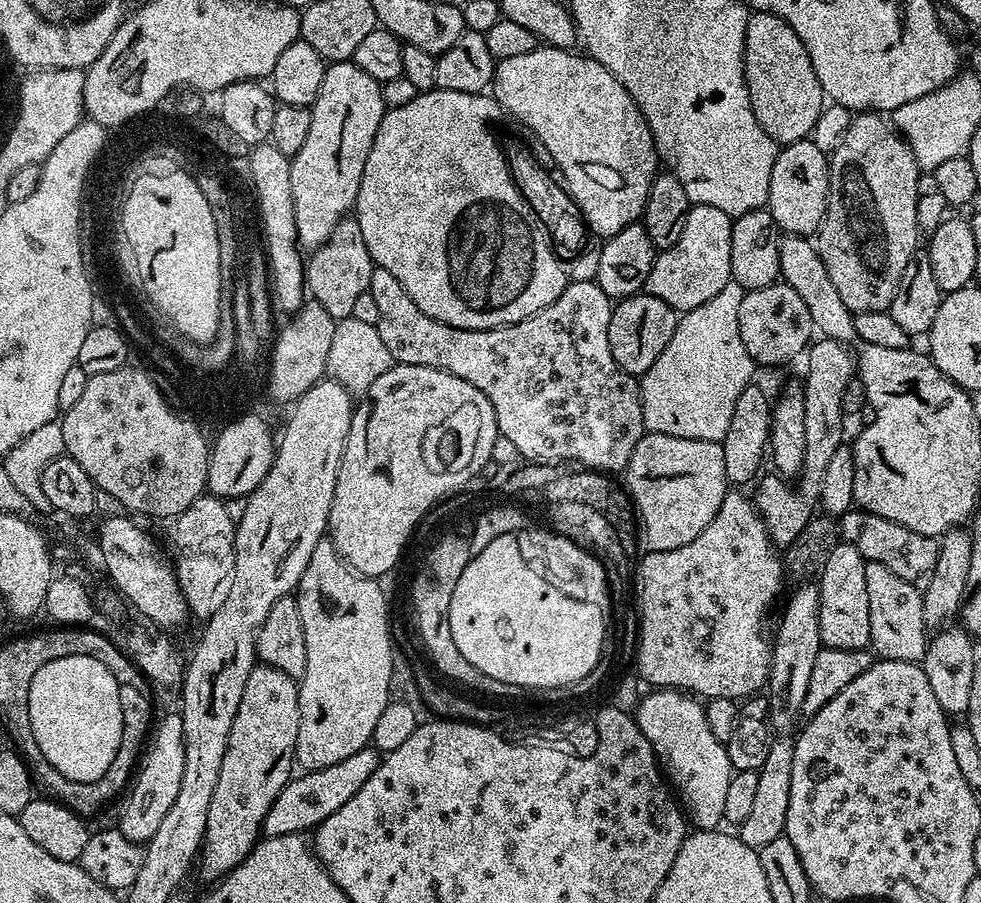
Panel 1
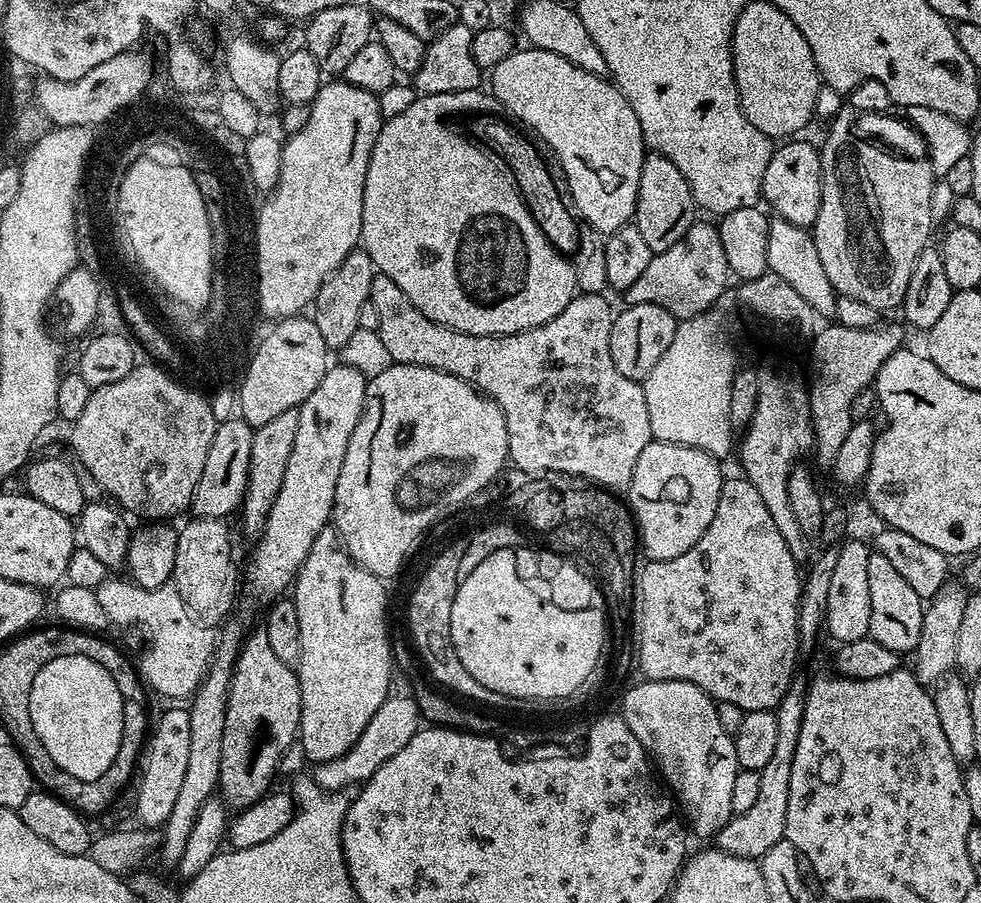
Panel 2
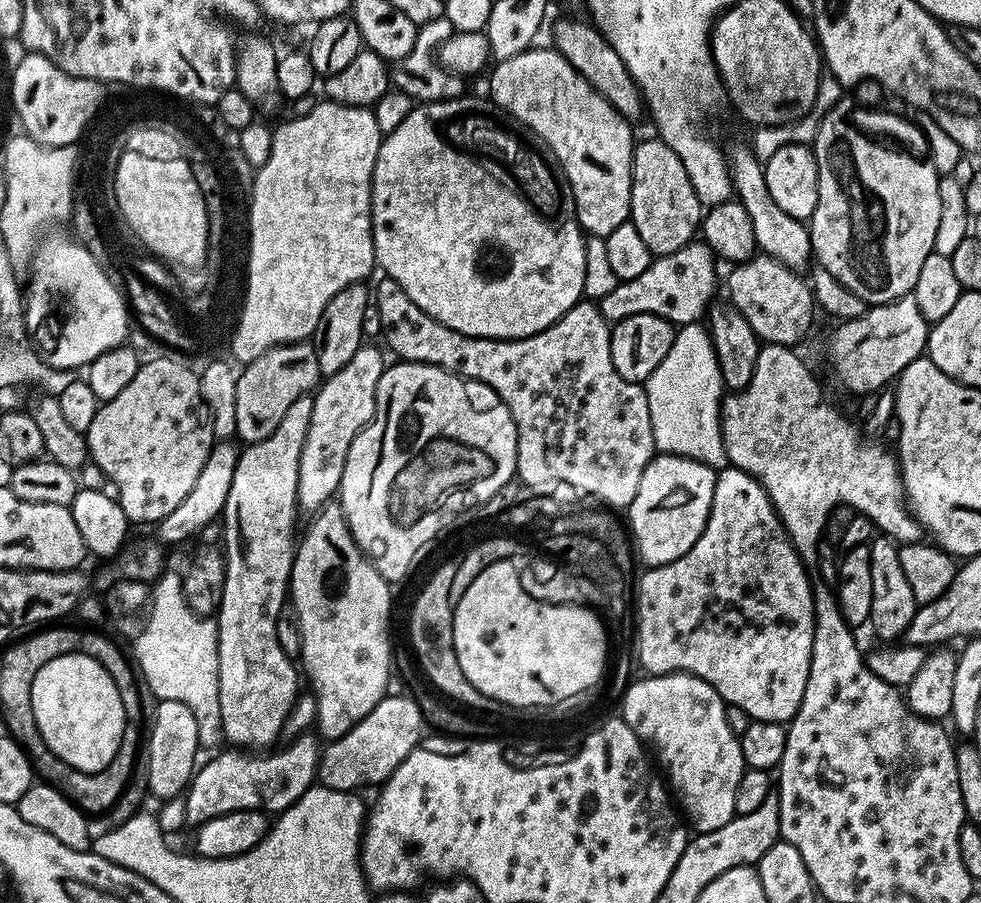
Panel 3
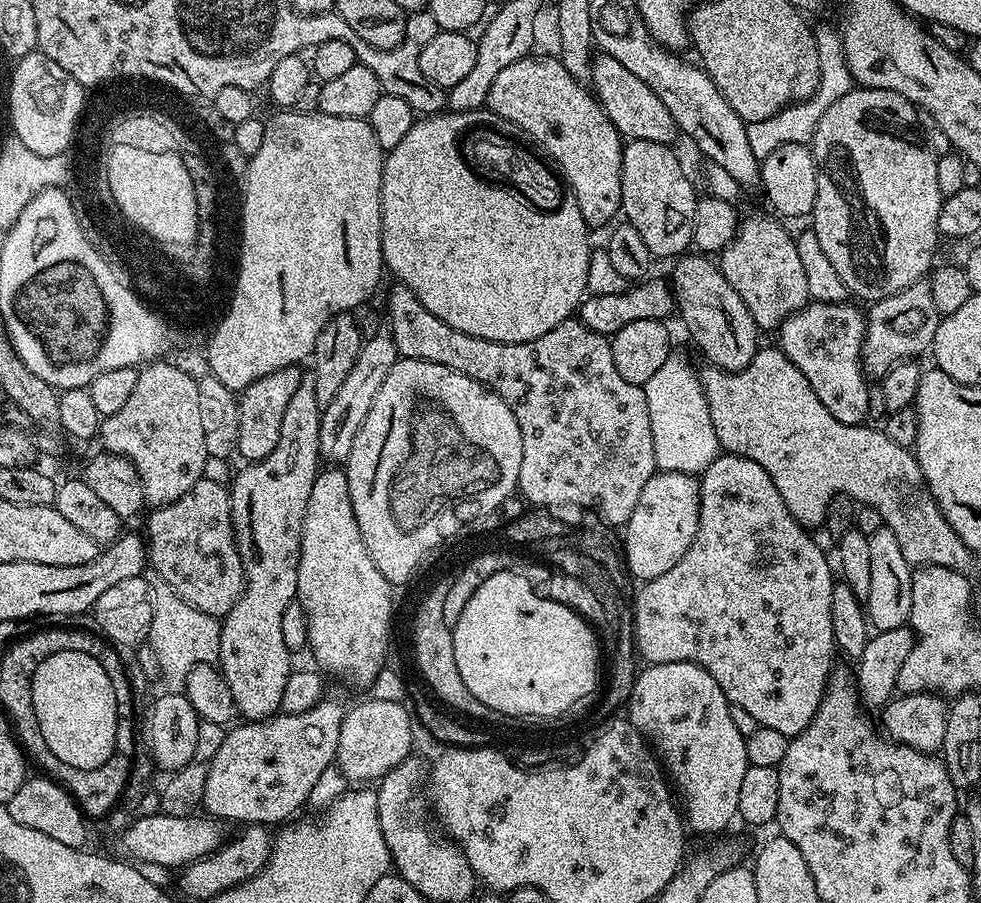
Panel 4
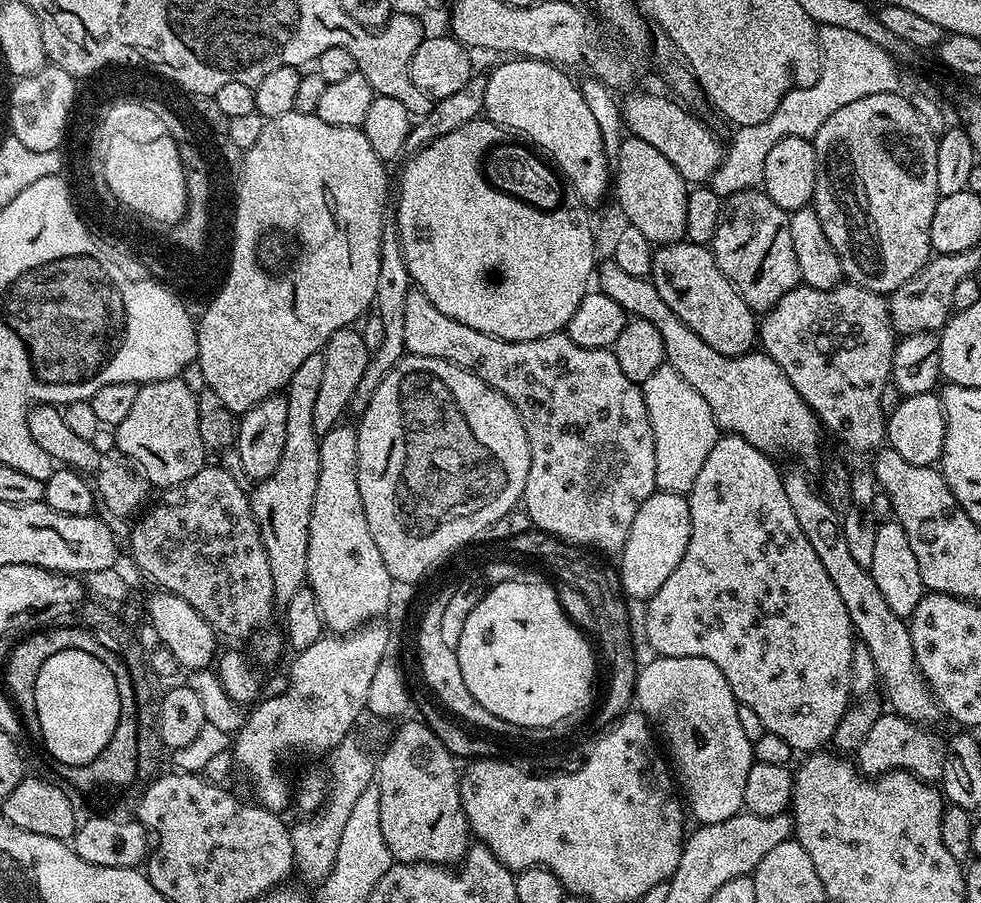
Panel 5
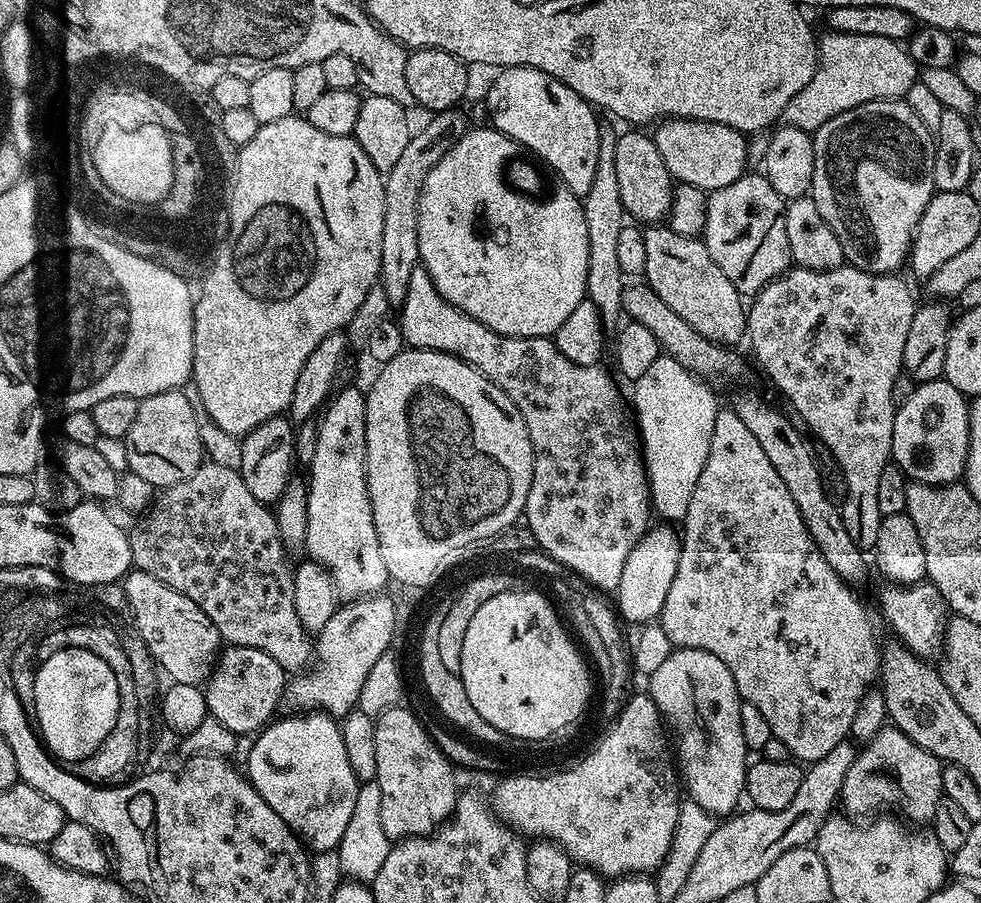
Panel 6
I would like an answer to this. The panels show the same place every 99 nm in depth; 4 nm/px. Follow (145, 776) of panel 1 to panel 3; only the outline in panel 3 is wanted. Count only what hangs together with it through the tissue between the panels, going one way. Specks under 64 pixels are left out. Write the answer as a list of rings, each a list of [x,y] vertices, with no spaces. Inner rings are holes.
[[[159,701],[156,707],[152,709],[150,719],[152,719],[152,729],[146,732],[146,742],[148,738],[148,749],[146,749],[148,757],[148,790],[153,797],[157,796],[157,801],[163,802],[179,797],[192,783],[192,773],[198,767],[196,752],[201,751],[198,740],[198,723],[197,719],[194,718],[194,712],[180,701]]]

